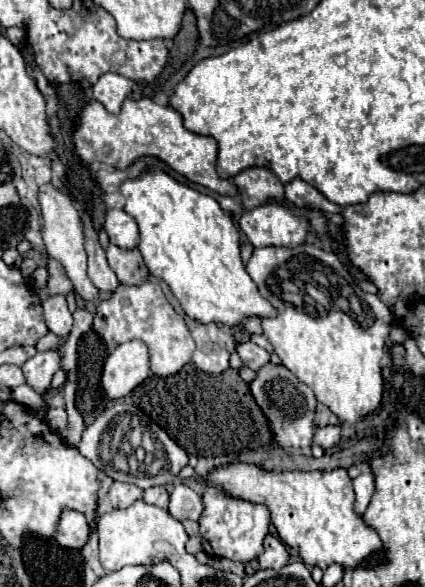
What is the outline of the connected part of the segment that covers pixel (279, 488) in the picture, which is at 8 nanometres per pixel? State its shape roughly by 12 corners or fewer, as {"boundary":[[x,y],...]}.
{"boundary":[[215,466],[197,482],[267,506],[307,566],[381,548],[347,470]]}

